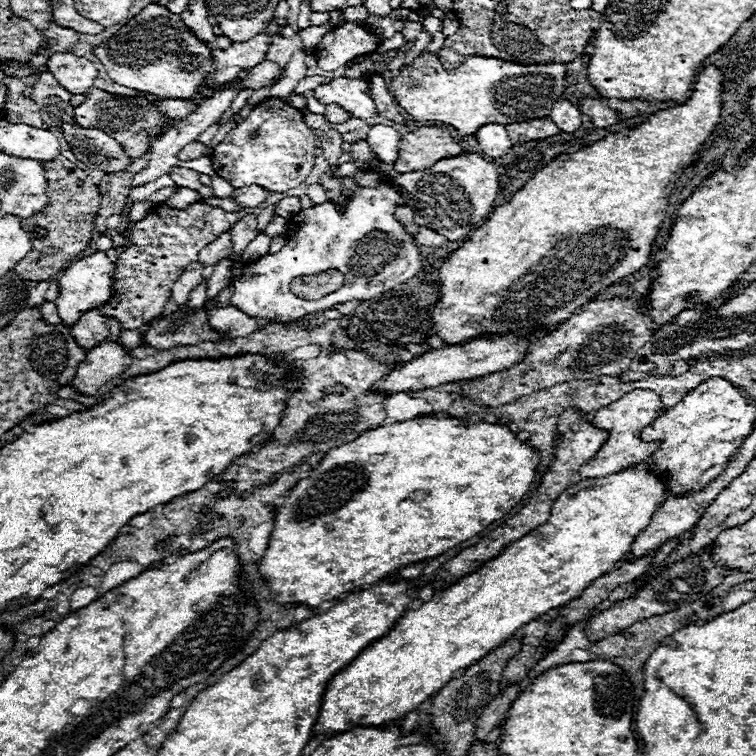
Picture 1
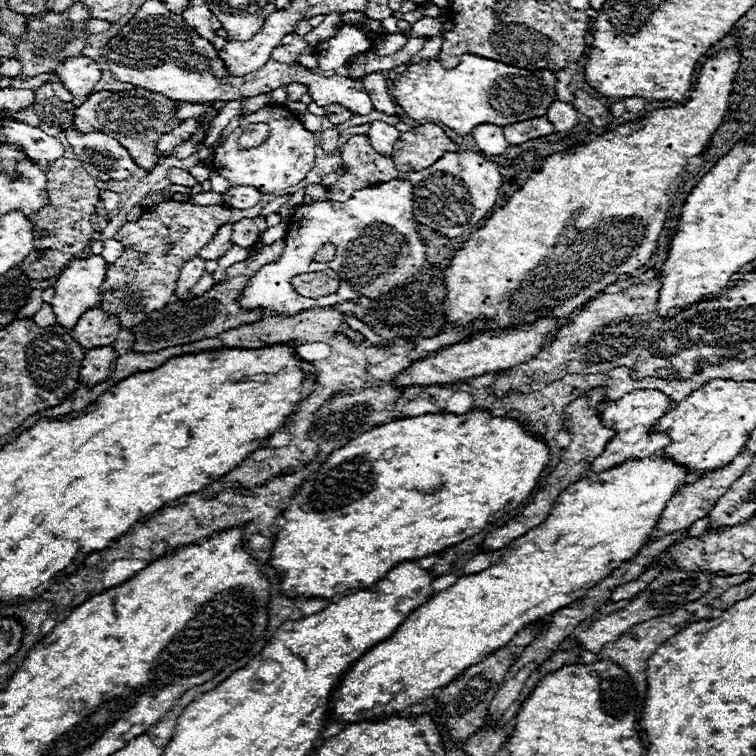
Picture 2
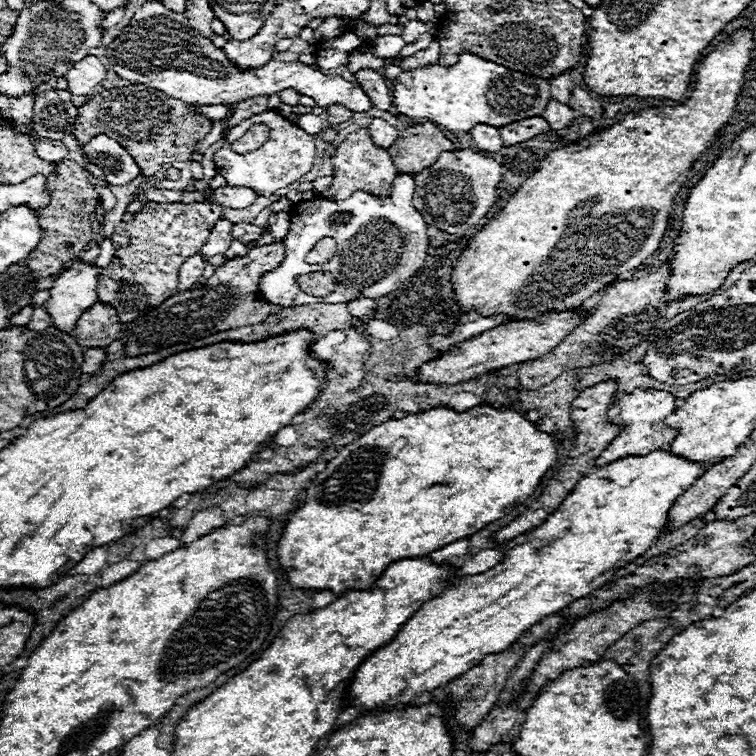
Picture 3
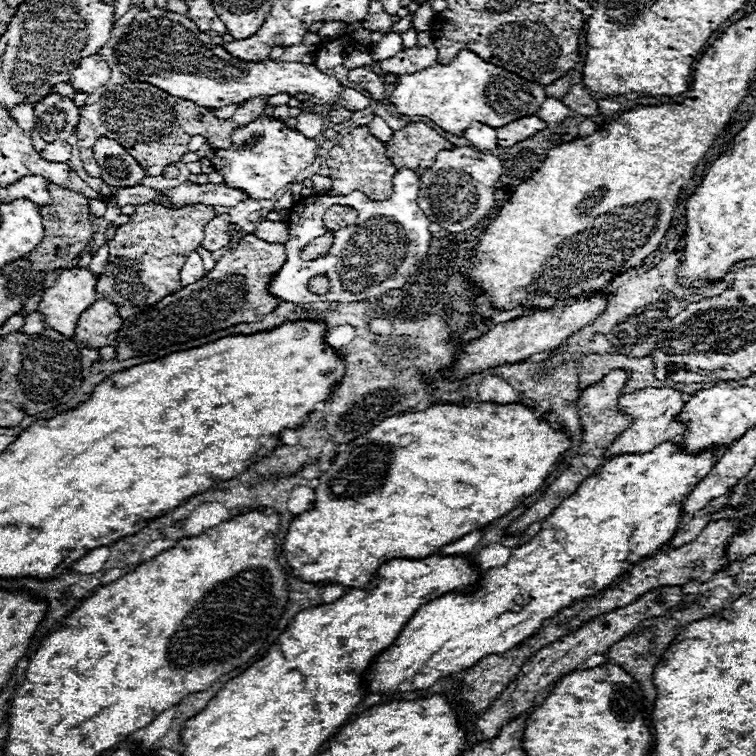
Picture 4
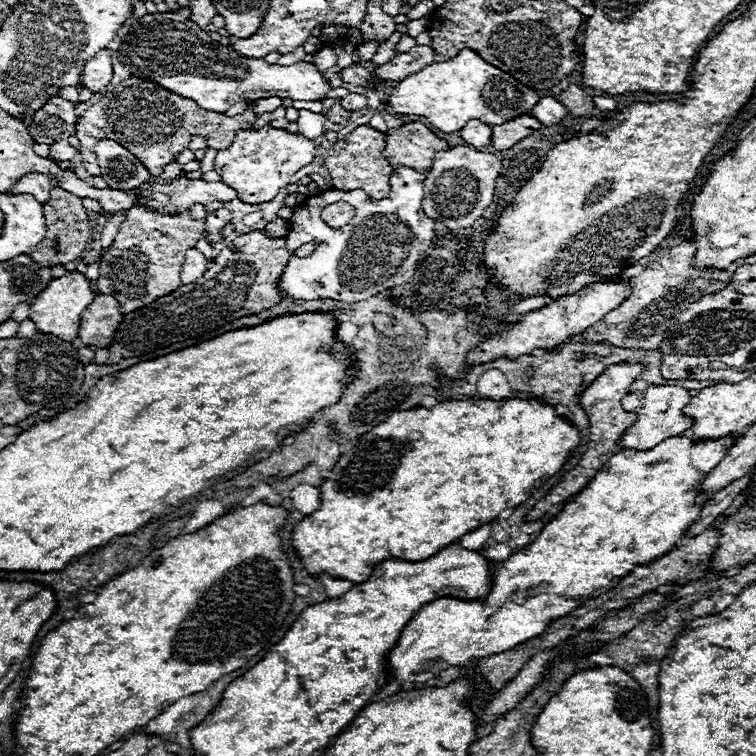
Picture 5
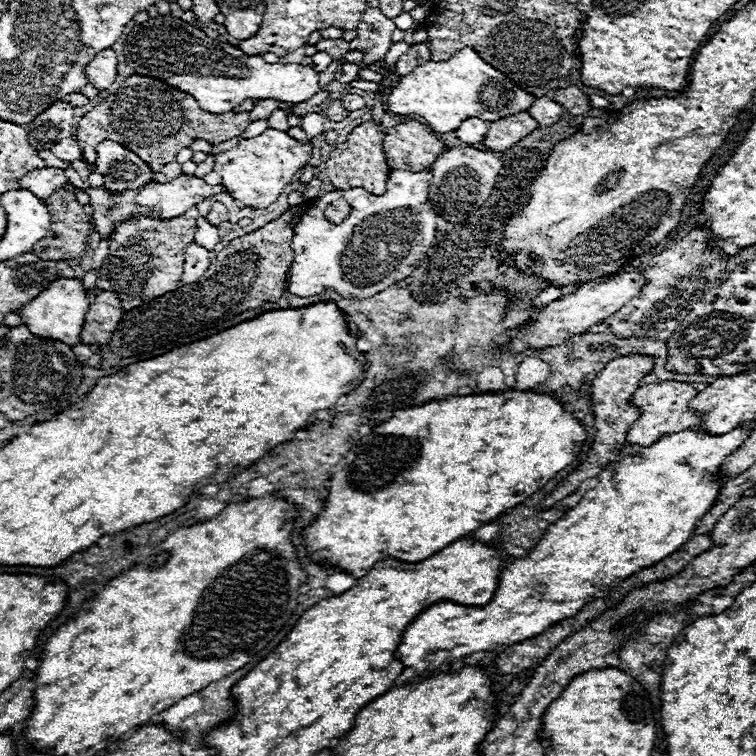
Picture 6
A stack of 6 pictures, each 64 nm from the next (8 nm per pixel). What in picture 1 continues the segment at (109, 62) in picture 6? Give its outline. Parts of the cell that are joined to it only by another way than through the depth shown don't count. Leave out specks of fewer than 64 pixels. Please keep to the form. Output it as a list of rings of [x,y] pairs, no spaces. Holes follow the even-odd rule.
[[[54,54],[48,60],[48,70],[70,94],[86,94],[98,76],[90,60],[74,54]]]

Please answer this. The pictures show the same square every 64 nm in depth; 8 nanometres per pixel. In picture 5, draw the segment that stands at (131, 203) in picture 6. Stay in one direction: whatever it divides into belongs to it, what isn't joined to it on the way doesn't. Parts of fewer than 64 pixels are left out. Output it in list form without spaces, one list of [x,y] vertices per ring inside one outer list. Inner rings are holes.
[[[186,176],[174,180],[172,184],[150,184],[138,192],[134,206],[150,208],[160,214],[180,214],[194,204],[208,202],[228,202],[234,200],[236,192],[224,182],[190,180]]]

